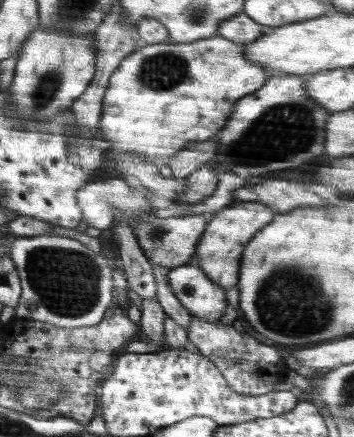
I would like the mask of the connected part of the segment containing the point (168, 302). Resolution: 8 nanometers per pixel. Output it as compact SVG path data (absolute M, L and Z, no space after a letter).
M152 264L152 266L154 267L154 274L157 277L157 298L162 308L167 313L167 317L171 317L173 321L177 321L179 325L187 330L189 323L191 323L191 315L181 305L181 301L177 300L173 289L169 287L169 279L167 279L169 270L157 264Z

